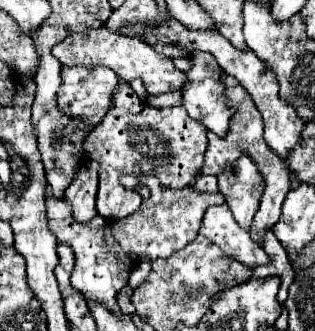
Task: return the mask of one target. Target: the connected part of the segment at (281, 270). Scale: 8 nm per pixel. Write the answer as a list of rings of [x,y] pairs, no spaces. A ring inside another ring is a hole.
[[[265,229],[265,239],[261,239],[261,247],[265,249],[265,253],[271,257],[271,263],[265,267],[255,267],[249,279],[267,279],[267,277],[279,277],[281,279],[281,289],[279,289],[279,303],[283,303],[287,299],[287,291],[289,285],[295,279],[295,273],[289,265],[287,259],[287,251],[285,247],[277,241],[275,233],[271,229]]]

